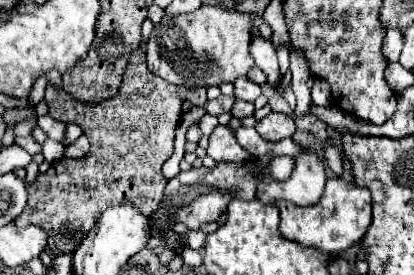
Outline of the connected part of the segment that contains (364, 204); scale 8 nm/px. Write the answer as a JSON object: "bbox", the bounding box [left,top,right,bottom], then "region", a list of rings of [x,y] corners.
{"bbox":[277,178,371,254],"region":[[[329,178],[325,192],[321,196],[321,200],[313,206],[307,208],[299,208],[295,204],[277,202],[277,208],[281,212],[281,234],[287,240],[299,242],[303,246],[315,246],[321,252],[327,254],[337,254],[343,252],[347,248],[351,248],[353,244],[357,244],[369,224],[371,224],[371,192],[369,188],[361,188],[353,182],[345,182],[343,178]]]}

